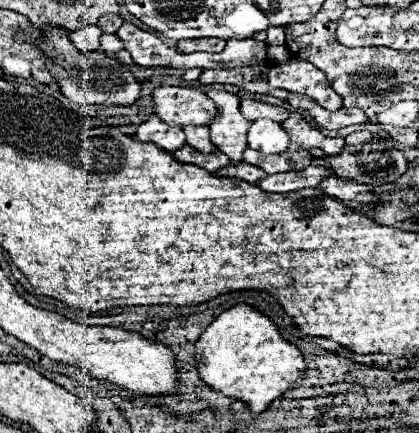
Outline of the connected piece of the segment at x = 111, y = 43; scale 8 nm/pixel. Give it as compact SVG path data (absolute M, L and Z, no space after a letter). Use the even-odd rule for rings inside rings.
M103 34L103 36L101 36L101 50L103 50L107 56L115 58L115 54L117 54L119 50L123 50L123 44L121 44L121 40L119 40L115 34Z

